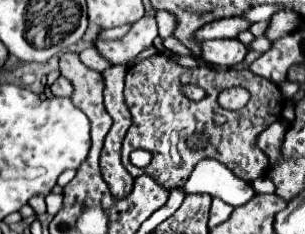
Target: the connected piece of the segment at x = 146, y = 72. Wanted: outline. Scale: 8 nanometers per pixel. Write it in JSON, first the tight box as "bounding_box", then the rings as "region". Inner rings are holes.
{"bounding_box":[123,53,283,189],"region":[[[155,53],[129,67],[125,77],[125,103],[133,115],[133,125],[123,139],[123,165],[133,177],[149,175],[165,189],[183,187],[195,163],[203,157],[219,159],[225,167],[229,167],[237,177],[245,181],[255,181],[257,177],[265,175],[269,163],[263,151],[255,147],[255,139],[263,129],[281,119],[279,115],[283,111],[283,95],[279,87],[249,69],[191,69],[171,61],[165,53]],[[185,85],[199,85],[201,89],[205,89],[207,97],[201,101],[187,99],[183,93]],[[235,85],[245,87],[251,93],[251,99],[243,109],[227,111],[217,103],[217,95],[223,89]],[[191,135],[203,135],[207,139],[207,145],[203,149],[191,149],[187,145],[187,139]],[[133,149],[147,149],[153,153],[153,159],[145,169],[139,169],[129,161],[129,153]]]}

